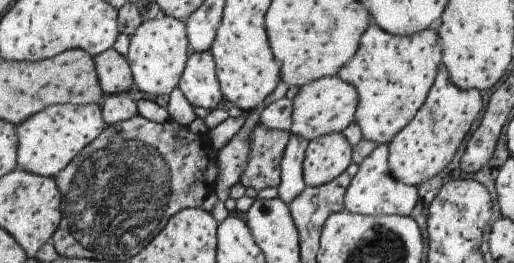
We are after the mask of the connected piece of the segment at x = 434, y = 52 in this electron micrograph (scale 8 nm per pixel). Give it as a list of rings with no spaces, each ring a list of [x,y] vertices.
[[[371,22],[360,38],[353,58],[338,72],[339,78],[357,89],[359,102],[354,121],[361,127],[363,139],[388,145],[423,106],[441,64],[442,46],[436,26],[399,36],[385,32]]]

